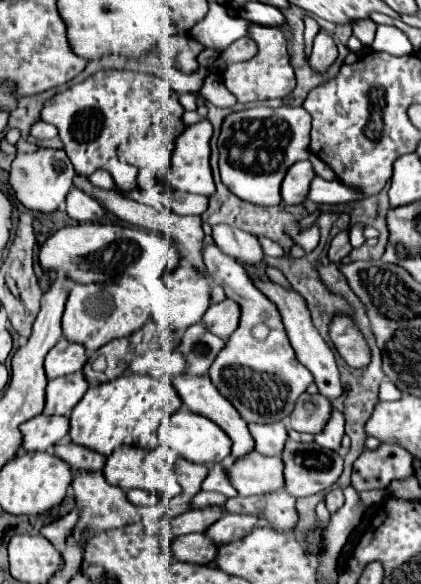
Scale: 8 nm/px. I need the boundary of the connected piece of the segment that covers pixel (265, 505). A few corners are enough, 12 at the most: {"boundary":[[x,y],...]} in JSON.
{"boundary":[[276,494],[228,498],[226,512],[254,514],[258,526],[290,530],[296,500]]}

